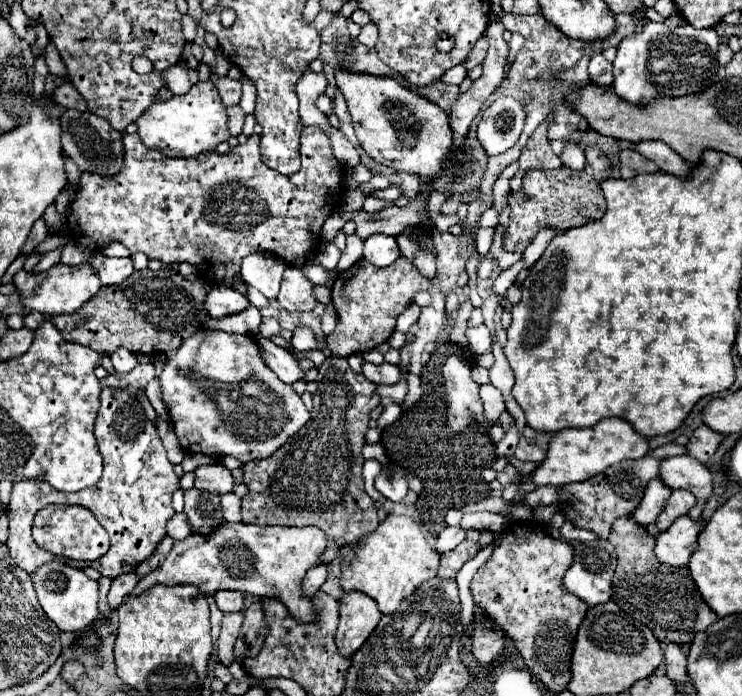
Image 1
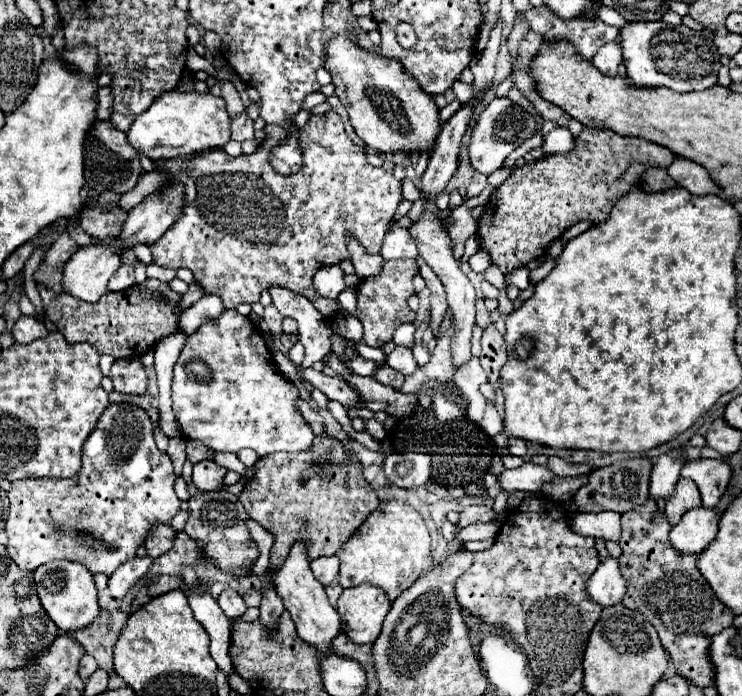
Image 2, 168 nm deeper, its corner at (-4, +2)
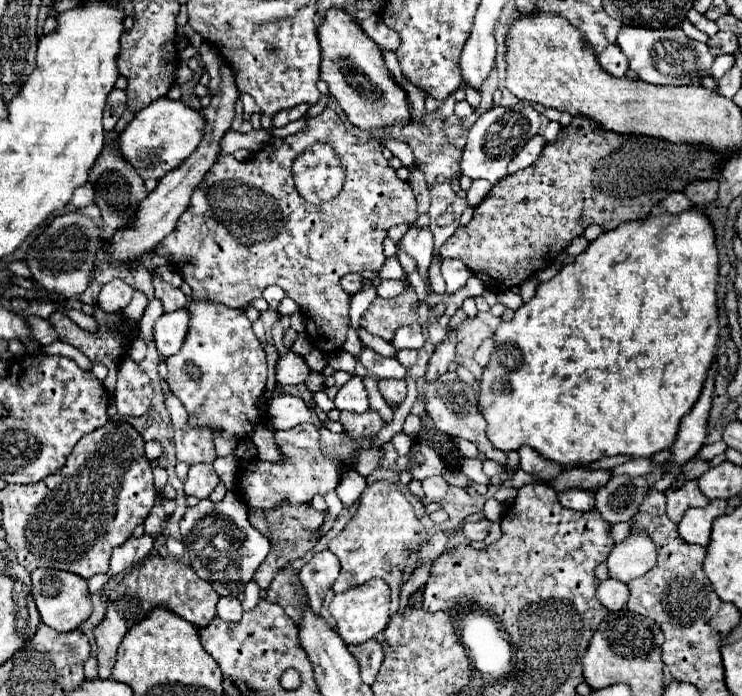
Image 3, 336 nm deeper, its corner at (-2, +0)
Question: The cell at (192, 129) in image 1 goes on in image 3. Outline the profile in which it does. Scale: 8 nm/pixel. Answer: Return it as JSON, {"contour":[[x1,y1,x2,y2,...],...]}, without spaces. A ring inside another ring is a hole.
{"contour":[[166,96,154,100,150,106,140,110,130,120,126,130,120,134,120,150,144,180,148,178,160,180,170,170,178,168,198,148,204,130,206,120,198,110,182,104,180,100,170,100]]}

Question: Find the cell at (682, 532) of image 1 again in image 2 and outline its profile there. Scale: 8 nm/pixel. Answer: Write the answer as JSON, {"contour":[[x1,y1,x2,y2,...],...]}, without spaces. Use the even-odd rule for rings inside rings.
{"contour":[[692,508,672,528,670,542,678,552,700,554,718,532,720,512,716,508]]}

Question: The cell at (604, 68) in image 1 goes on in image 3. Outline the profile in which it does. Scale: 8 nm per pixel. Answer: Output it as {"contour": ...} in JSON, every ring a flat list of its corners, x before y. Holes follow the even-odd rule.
{"contour":[[618,44,606,46,606,50,602,50,602,54,598,54,598,62,612,76,624,76,628,70,628,60,622,54,622,50,618,48]]}

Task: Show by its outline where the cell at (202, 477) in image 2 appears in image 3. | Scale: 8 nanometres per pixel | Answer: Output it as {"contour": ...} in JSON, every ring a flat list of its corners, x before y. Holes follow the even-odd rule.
{"contour":[[194,464,194,466,190,466,188,478,184,482,184,492,192,494,196,498,208,498,218,482,220,482,220,478,212,466]]}

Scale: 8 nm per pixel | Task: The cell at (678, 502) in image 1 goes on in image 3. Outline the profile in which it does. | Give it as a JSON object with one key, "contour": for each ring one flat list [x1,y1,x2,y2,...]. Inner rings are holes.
{"contour":[[688,480,682,488,668,488,664,492,666,496,666,514,674,524,680,524,684,512,692,506,706,506,708,500,706,496,700,492,696,480]]}

